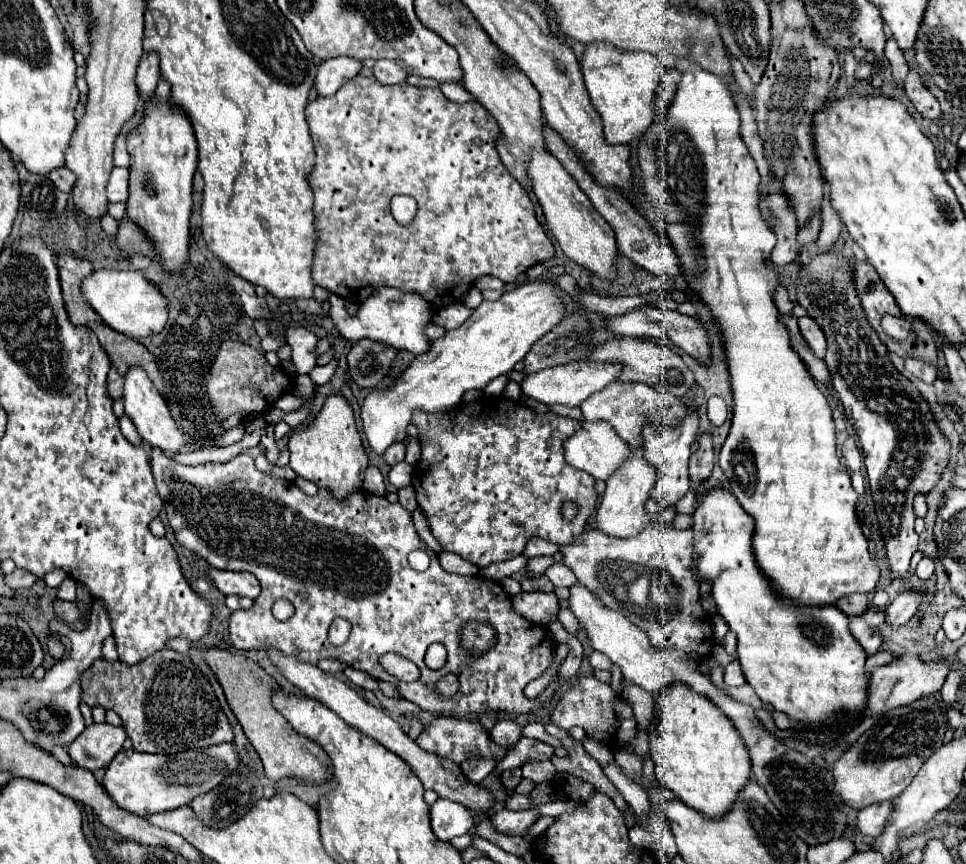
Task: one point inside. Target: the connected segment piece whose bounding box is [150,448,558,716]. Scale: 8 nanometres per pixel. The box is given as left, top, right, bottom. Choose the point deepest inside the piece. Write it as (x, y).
(237, 518)

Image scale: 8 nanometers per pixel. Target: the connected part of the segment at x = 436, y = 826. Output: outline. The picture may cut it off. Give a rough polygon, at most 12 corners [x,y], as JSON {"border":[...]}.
{"border":[[438,798],[430,808],[432,830],[442,842],[468,834],[472,814]]}

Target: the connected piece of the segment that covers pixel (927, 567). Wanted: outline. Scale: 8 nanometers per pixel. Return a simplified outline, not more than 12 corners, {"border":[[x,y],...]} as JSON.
{"border":[[922,558],[916,576],[926,580],[934,574],[934,562]]}

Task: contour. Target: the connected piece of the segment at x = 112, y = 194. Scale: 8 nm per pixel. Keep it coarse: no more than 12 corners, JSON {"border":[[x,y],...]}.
{"border":[[114,168],[108,180],[108,200],[128,202],[130,172]]}

